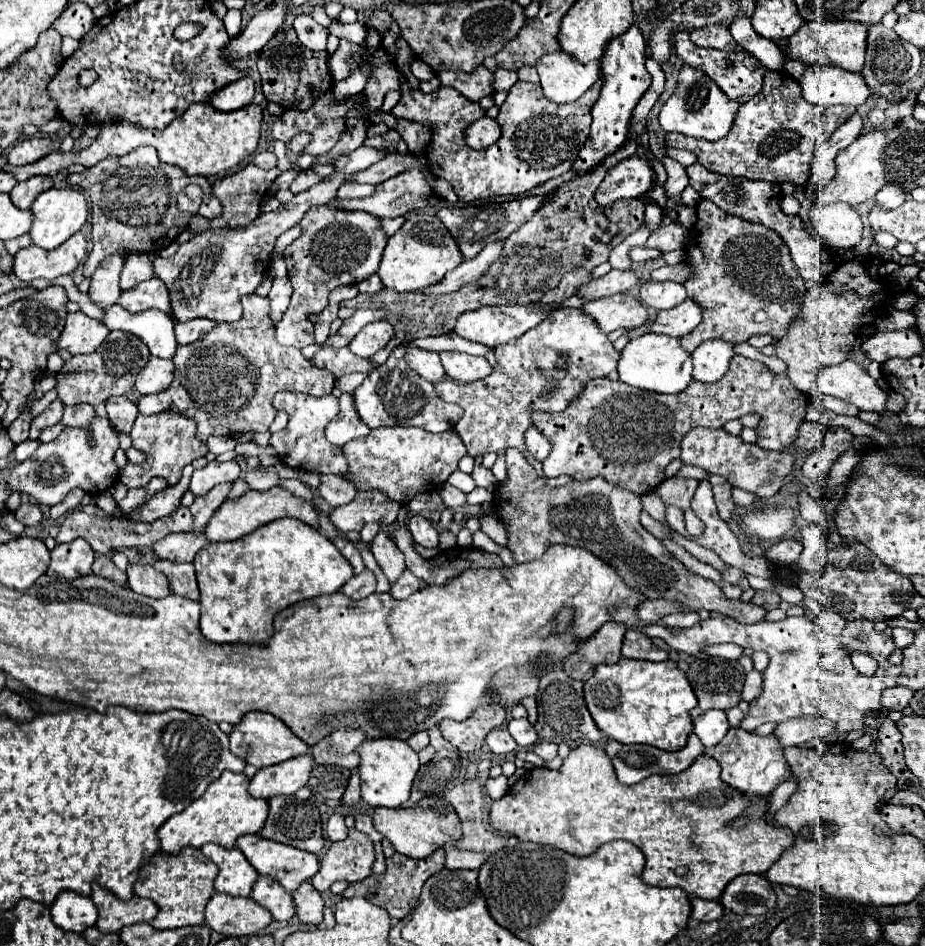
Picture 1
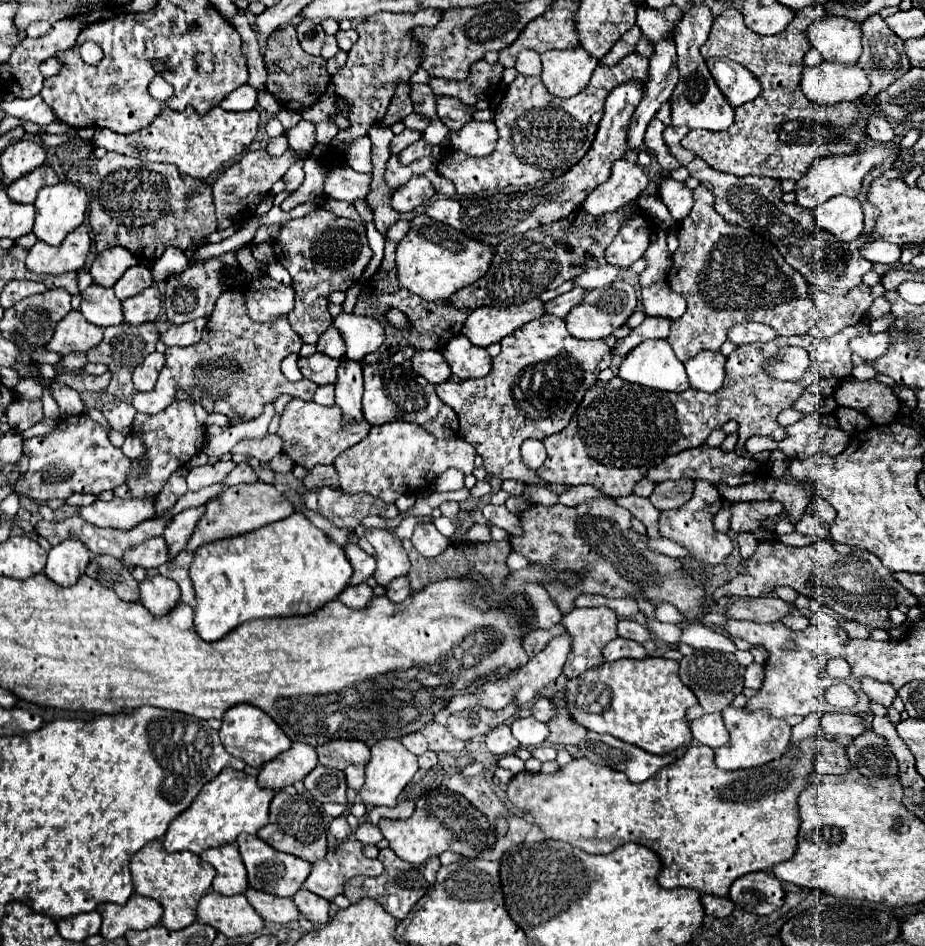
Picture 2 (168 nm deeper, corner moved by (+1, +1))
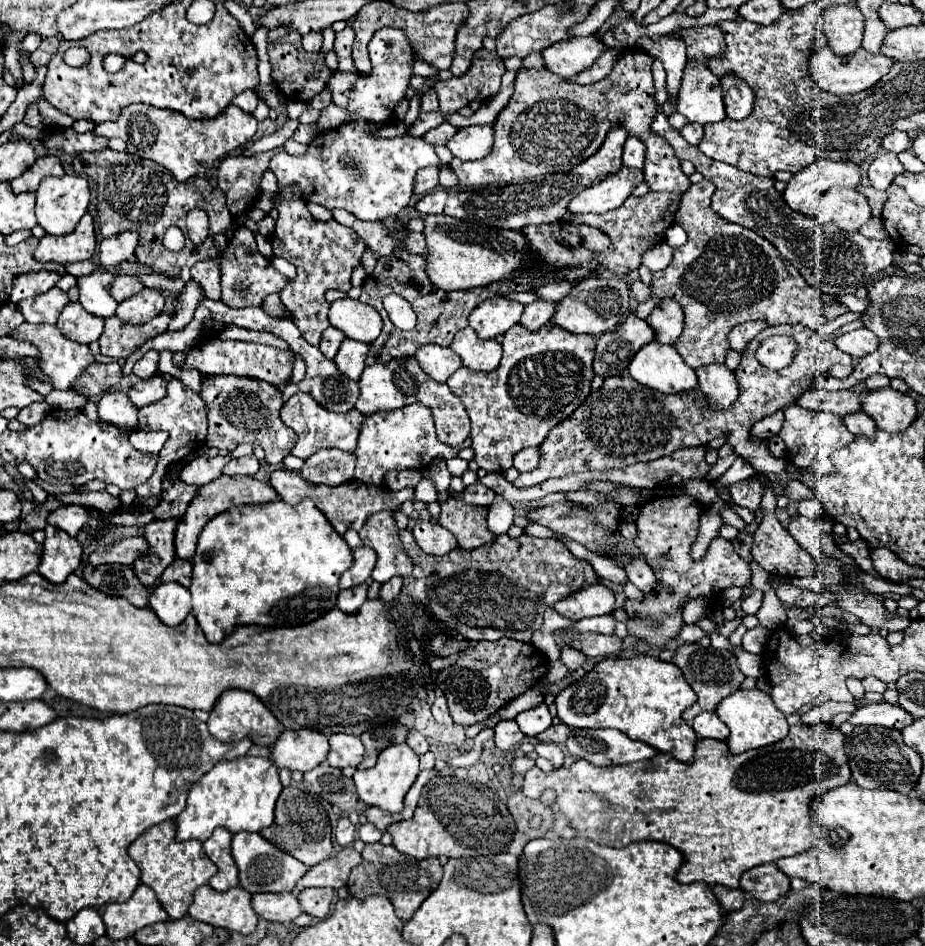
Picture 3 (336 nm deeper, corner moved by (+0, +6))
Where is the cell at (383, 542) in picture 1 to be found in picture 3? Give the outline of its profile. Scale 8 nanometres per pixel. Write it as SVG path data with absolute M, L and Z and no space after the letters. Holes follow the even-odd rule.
M378 511L366 519L360 529L360 539L366 547L374 549L378 555L378 563L372 571L372 579L380 585L392 579L394 575L406 577L412 571L412 559L404 551L402 541L398 539L398 527L394 521L394 513Z

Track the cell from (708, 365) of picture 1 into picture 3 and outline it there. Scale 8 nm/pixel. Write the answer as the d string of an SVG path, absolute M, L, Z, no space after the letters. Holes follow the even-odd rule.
M706 365L696 369L700 391L706 395L712 409L726 409L738 399L738 383L726 365Z

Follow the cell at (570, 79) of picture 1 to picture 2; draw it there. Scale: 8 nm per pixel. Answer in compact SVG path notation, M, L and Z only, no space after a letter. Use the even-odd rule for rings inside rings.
M581 46L571 50L549 50L541 54L545 88L557 98L571 98L579 94L597 66L597 60L589 56Z

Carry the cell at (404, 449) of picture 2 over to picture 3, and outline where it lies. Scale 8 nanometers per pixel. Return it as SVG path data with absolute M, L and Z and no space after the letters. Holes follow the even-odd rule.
M420 403L402 407L398 411L394 409L388 413L370 415L364 419L364 425L362 425L362 431L358 437L358 447L354 451L356 479L364 481L364 483L372 483L372 485L382 485L384 475L388 471L424 469L436 457L442 457L442 459L456 457L460 449L462 447L451 447L438 441L432 411Z

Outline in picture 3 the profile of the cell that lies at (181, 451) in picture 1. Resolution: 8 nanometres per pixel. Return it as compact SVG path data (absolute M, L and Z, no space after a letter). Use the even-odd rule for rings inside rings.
M172 379L172 381L168 381L166 397L160 399L158 403L150 405L150 407L142 407L140 415L138 415L138 421L140 421L138 429L142 429L142 431L160 431L160 429L164 429L164 431L170 433L166 445L158 453L158 467L154 469L154 475L148 479L148 483L142 483L136 489L136 495L142 497L142 499L160 497L162 477L168 473L168 467L172 463L184 459L190 451L196 451L204 445L204 441L206 441L206 407L204 407L204 401L200 399L198 393L188 389L182 381Z

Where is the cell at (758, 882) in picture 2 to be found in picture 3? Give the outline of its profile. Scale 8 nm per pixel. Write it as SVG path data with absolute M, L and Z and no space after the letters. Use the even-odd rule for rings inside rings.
M768 863L746 871L740 879L740 889L760 901L776 901L790 889L790 879L774 863Z

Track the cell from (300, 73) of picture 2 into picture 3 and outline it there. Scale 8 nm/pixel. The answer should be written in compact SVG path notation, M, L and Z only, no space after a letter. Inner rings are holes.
M276 27L268 31L268 55L270 55L270 65L272 65L272 81L280 89L286 101L308 103L326 87L332 75L332 71L328 71L324 65L324 57L320 53L306 53L300 45L298 31L290 27Z

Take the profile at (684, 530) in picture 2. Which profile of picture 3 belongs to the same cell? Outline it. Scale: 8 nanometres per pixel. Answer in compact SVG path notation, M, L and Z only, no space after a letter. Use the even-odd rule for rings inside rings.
M690 495L654 497L638 509L640 519L636 519L638 535L634 537L634 545L648 559L648 565L656 575L656 587L650 593L646 593L642 601L626 599L624 611L630 617L626 621L628 633L642 639L650 647L664 649L666 643L670 643L678 635L680 627L684 625L682 607L688 601L704 597L710 605L716 605L724 589L728 587L744 589L750 585L752 577L750 565L738 553L734 553L732 543L722 537L712 539L708 553L702 561L694 561L690 557L690 547L698 535L700 513L702 505ZM662 555L668 555L668 559L662 559Z

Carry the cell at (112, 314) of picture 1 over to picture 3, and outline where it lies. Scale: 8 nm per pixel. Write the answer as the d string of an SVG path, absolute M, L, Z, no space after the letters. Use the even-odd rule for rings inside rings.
M94 273L78 279L80 303L88 313L102 319L108 319L114 315L116 301L110 295L112 281L114 281L114 275L108 275L108 273Z

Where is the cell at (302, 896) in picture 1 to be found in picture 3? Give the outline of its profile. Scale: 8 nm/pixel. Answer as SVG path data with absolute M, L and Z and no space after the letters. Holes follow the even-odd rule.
M326 887L326 889L304 889L298 899L300 899L300 905L302 909L316 917L316 919L324 919L330 911L330 903L332 903L332 895L334 895L334 889Z

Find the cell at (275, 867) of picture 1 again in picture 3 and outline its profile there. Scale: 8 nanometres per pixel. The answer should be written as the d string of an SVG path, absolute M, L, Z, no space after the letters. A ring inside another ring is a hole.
M236 833L232 837L232 857L234 857L236 865L238 865L240 887L246 889L248 893L294 891L296 881L306 873L304 863L298 863L298 859L294 859L288 853L274 847L260 833Z

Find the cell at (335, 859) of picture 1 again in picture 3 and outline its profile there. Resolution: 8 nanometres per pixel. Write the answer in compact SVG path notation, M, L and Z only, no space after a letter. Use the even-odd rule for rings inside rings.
M344 847L336 857L330 857L306 871L306 875L296 883L296 893L308 887L332 887L340 889L346 885L350 869L362 861L362 855L354 847Z

